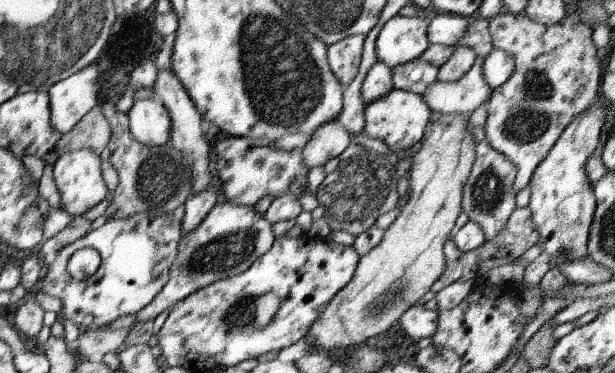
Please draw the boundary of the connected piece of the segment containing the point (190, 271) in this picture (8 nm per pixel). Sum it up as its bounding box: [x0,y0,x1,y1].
[131,201,274,328]

